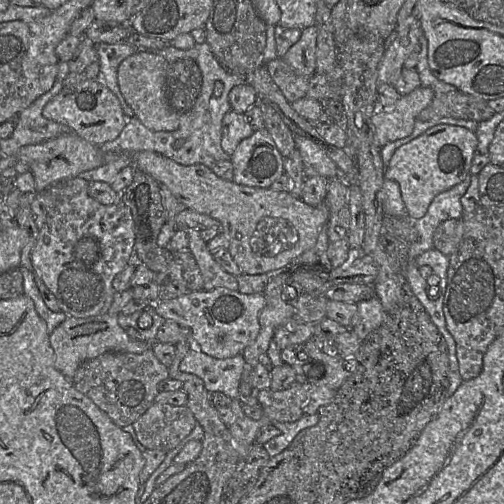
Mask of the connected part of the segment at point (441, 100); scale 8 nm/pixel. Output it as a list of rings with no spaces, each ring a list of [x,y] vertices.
[[[457,89],[453,92],[435,94],[431,104],[419,113],[417,119],[428,121],[452,117],[479,123],[490,119],[495,113],[488,102]]]

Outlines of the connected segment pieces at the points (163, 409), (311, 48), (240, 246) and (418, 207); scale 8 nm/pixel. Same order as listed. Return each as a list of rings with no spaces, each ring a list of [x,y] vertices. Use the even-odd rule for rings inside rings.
[[[154,403],[132,426],[142,446],[167,453],[192,432],[196,423],[187,406]]]
[[[316,25],[303,29],[300,39],[282,57],[297,73],[307,78],[316,73],[317,37]]]
[[[140,151],[132,157],[135,169],[166,186],[188,209],[221,223],[222,231],[230,241],[228,250],[244,274],[266,274],[285,269],[298,256],[314,247],[321,228],[329,219],[325,202],[311,206],[291,192],[237,184],[218,177],[203,164],[182,165],[152,151]]]
[[[438,124],[400,146],[384,171],[384,178],[399,184],[408,216],[417,220],[425,215],[434,197],[463,181],[470,168],[477,147],[475,132],[465,127]]]

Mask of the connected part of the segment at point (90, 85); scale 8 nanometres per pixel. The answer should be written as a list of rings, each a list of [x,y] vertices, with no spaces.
[[[91,79],[61,89],[43,109],[43,116],[51,121],[70,127],[84,140],[102,146],[115,140],[124,129],[127,118],[118,98],[101,79]]]

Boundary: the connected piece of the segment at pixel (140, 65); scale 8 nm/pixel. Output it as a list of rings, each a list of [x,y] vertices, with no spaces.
[[[139,51],[123,60],[117,72],[120,91],[134,116],[156,132],[171,132],[179,128],[179,115],[169,107],[165,94],[167,65],[167,61],[157,52]]]

